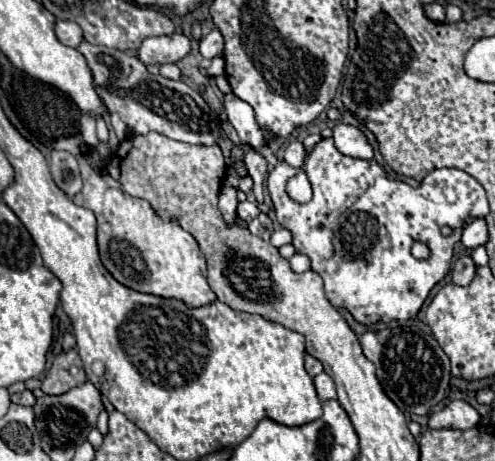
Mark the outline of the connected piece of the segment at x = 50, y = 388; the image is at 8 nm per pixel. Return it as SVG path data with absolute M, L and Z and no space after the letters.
M67 350L55 356L49 372L41 380L41 390L49 396L59 396L85 382L87 376L77 350Z

